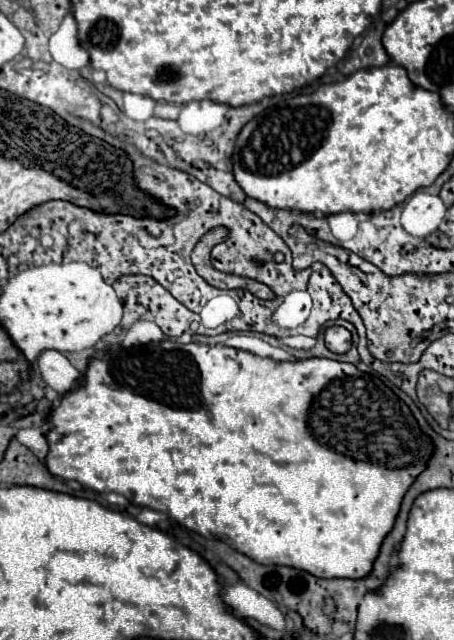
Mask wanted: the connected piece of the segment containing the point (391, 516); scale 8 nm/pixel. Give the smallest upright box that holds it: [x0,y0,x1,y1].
[45,341,435,579]

